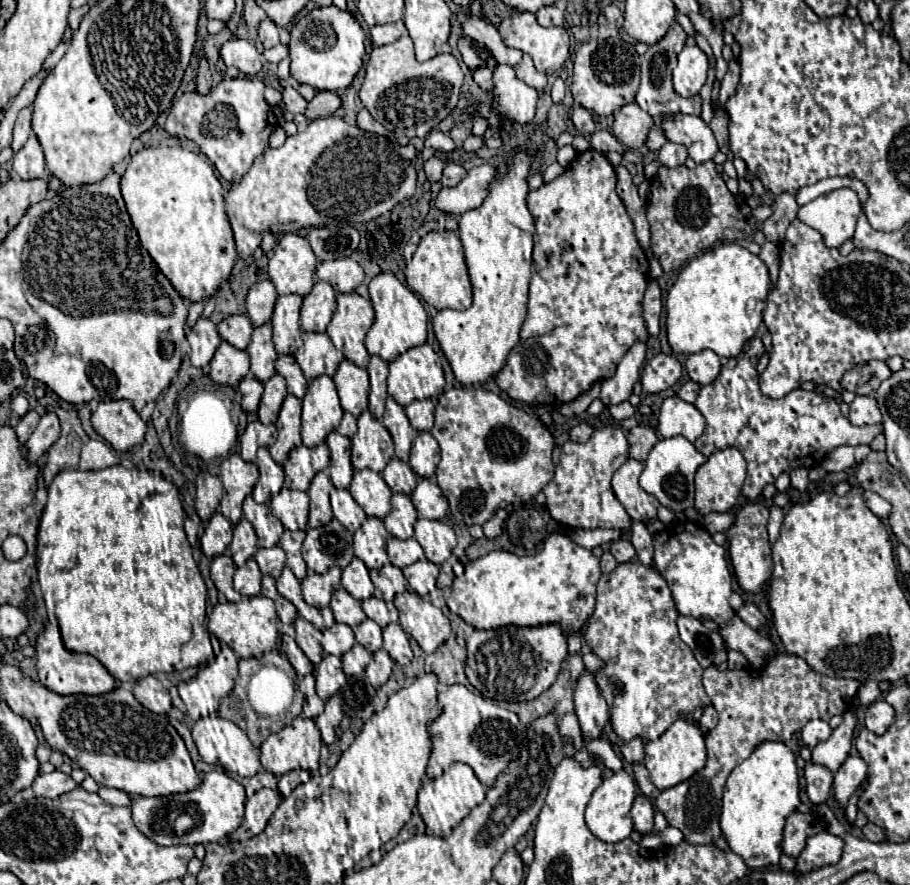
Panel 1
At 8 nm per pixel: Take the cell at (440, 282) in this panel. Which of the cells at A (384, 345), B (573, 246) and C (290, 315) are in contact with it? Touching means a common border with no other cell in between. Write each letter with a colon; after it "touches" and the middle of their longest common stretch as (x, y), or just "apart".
A: touches (416, 295)
B: apart
C: apart

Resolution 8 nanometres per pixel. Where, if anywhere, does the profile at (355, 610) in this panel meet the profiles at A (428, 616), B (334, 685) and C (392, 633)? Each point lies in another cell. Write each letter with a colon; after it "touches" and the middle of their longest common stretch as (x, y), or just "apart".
A: apart
B: apart
C: apart

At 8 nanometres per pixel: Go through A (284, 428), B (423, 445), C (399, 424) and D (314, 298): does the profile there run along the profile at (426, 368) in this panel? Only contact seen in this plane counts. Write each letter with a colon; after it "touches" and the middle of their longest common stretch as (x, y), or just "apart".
A: apart
B: apart
C: touches (396, 401)
D: apart

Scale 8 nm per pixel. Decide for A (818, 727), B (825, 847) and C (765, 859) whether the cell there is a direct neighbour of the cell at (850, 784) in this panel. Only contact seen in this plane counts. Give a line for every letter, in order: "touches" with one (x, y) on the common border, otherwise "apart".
A: apart
B: apart
C: apart

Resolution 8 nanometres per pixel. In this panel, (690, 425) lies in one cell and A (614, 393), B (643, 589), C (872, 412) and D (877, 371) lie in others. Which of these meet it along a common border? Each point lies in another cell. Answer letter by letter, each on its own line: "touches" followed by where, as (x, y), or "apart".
A: apart
B: apart
C: apart
D: apart

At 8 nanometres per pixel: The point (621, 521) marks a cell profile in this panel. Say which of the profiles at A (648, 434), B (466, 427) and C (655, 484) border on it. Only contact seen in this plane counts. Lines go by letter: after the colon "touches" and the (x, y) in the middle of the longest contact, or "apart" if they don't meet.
A: touches (628, 446)
B: touches (552, 477)
C: apart

